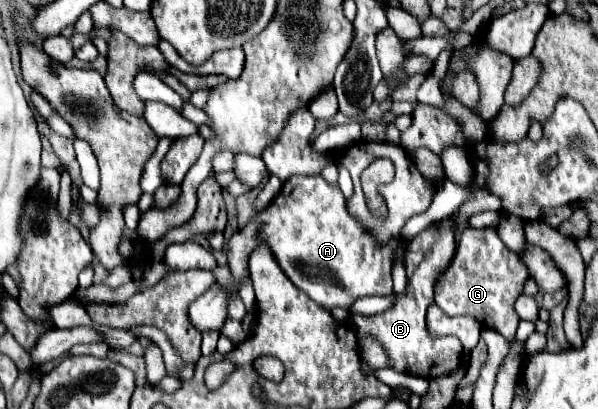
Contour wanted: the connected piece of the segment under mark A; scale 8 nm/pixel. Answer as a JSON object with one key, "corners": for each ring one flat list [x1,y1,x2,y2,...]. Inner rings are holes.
{"corners":[[292,177,292,179,288,179,288,181,284,181,284,185,282,185,282,189,280,189,280,193,274,197,274,201,264,209,264,213,260,213,260,225,246,225,244,229,240,229,238,233,236,233,234,237,232,237,232,241,230,241,230,267,232,267,232,273,234,273,234,277,236,277,236,283,240,283,240,279,246,275,246,267,248,267,248,257,250,257,250,253,252,253,252,249,260,243,260,241,266,241,268,245,270,245,270,249,272,249,272,253,274,253,274,257,280,261,280,267,284,267,284,273,292,279,292,283,298,287,298,289,302,289,304,293,308,293,308,297,312,299,312,301,316,301,320,307,324,307,326,311,332,311,334,307,342,307,342,309,348,309,358,297,366,297,366,295,378,295,378,297,388,297,388,295,392,295,392,277,390,277,390,267,392,267,392,259,394,259,394,253,396,253,396,249,400,247,400,239,396,237,396,239,390,239,388,243,380,243,374,235,372,235,372,231,370,229,366,229,354,215,350,215,348,213,348,209,346,209,346,199,344,199,344,195,342,195,342,191,338,189,338,187,334,187,334,185,330,185,330,183,326,183,322,177],[256,231,262,231,260,233,260,237,258,239,254,239,254,235,256,235]]}

